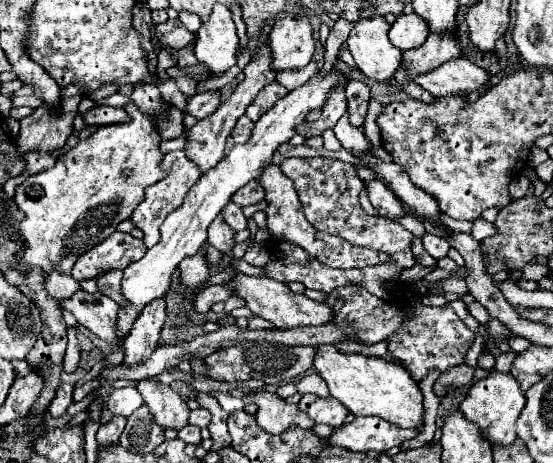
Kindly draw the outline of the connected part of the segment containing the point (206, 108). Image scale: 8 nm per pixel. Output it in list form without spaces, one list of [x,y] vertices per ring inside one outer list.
[[[211,90],[211,92],[205,92],[205,94],[189,96],[185,112],[191,114],[191,116],[195,116],[197,120],[201,120],[201,118],[213,114],[219,104],[221,104],[221,94],[217,90]]]

